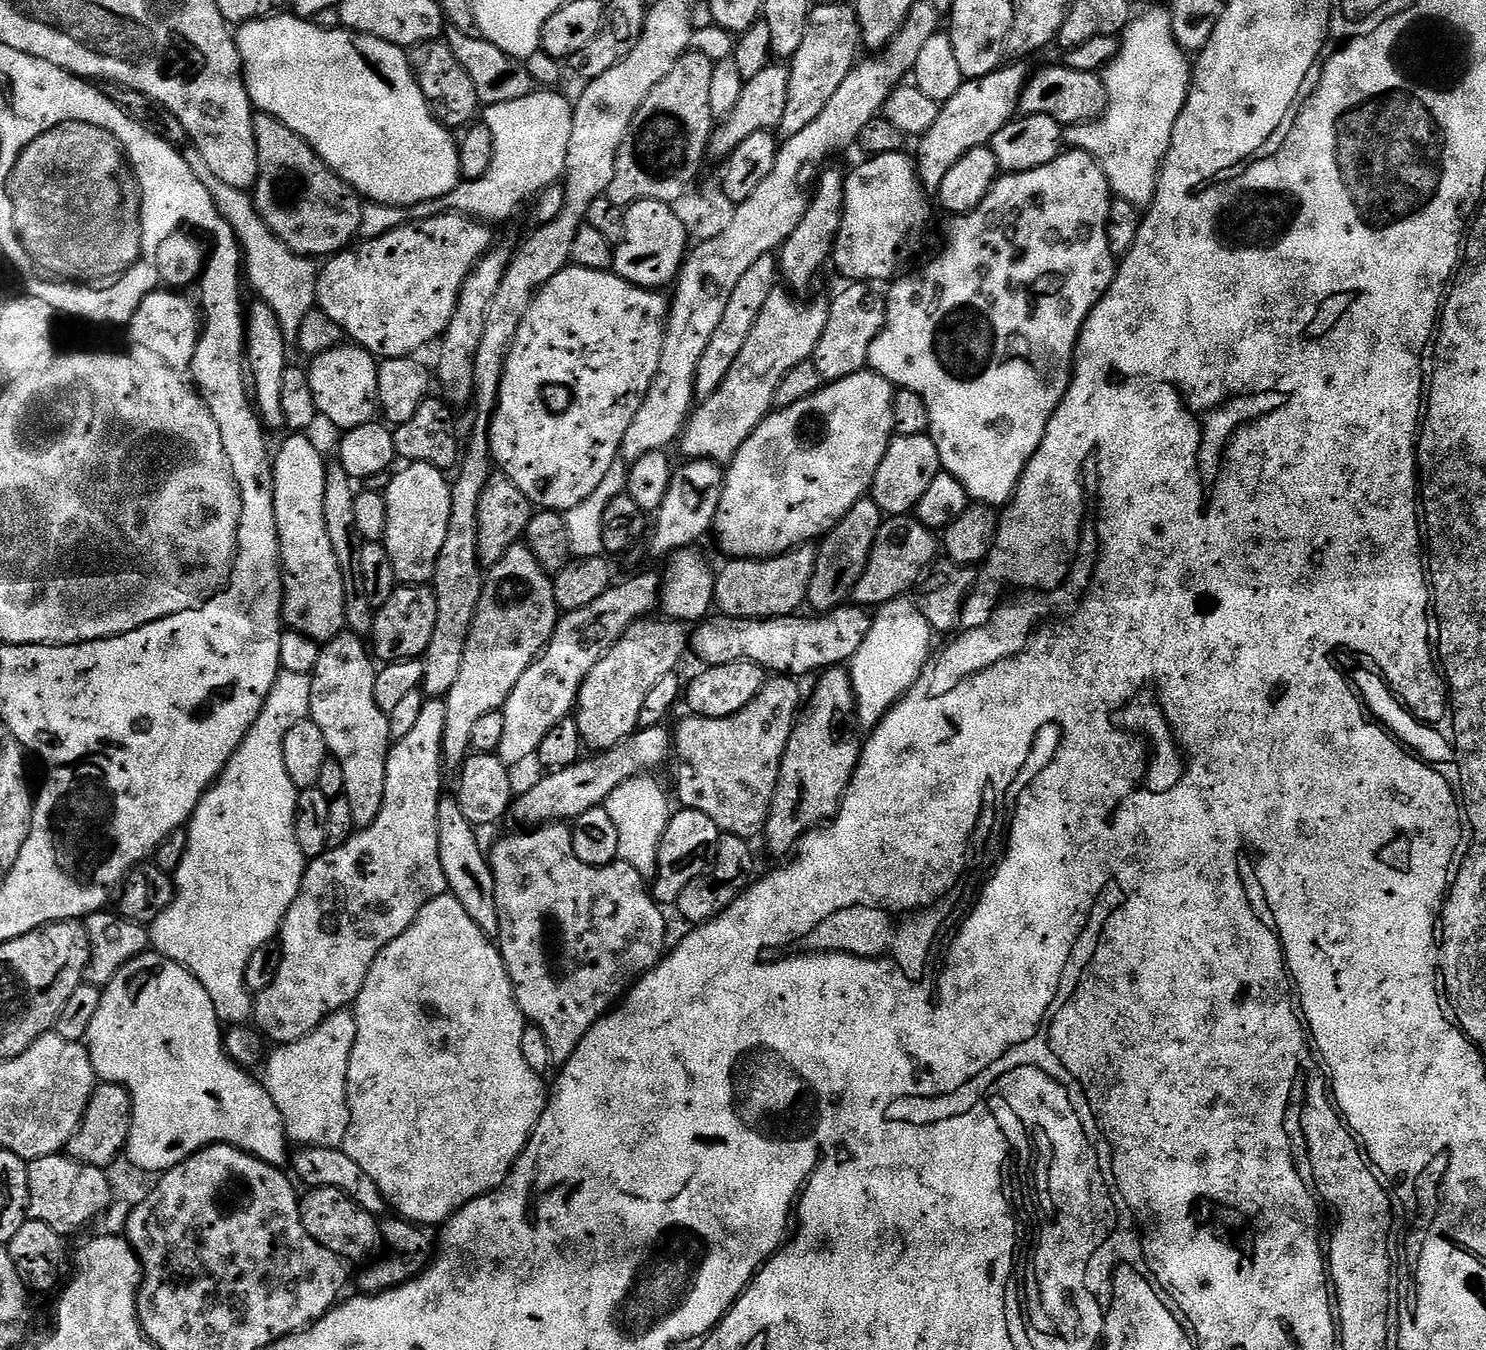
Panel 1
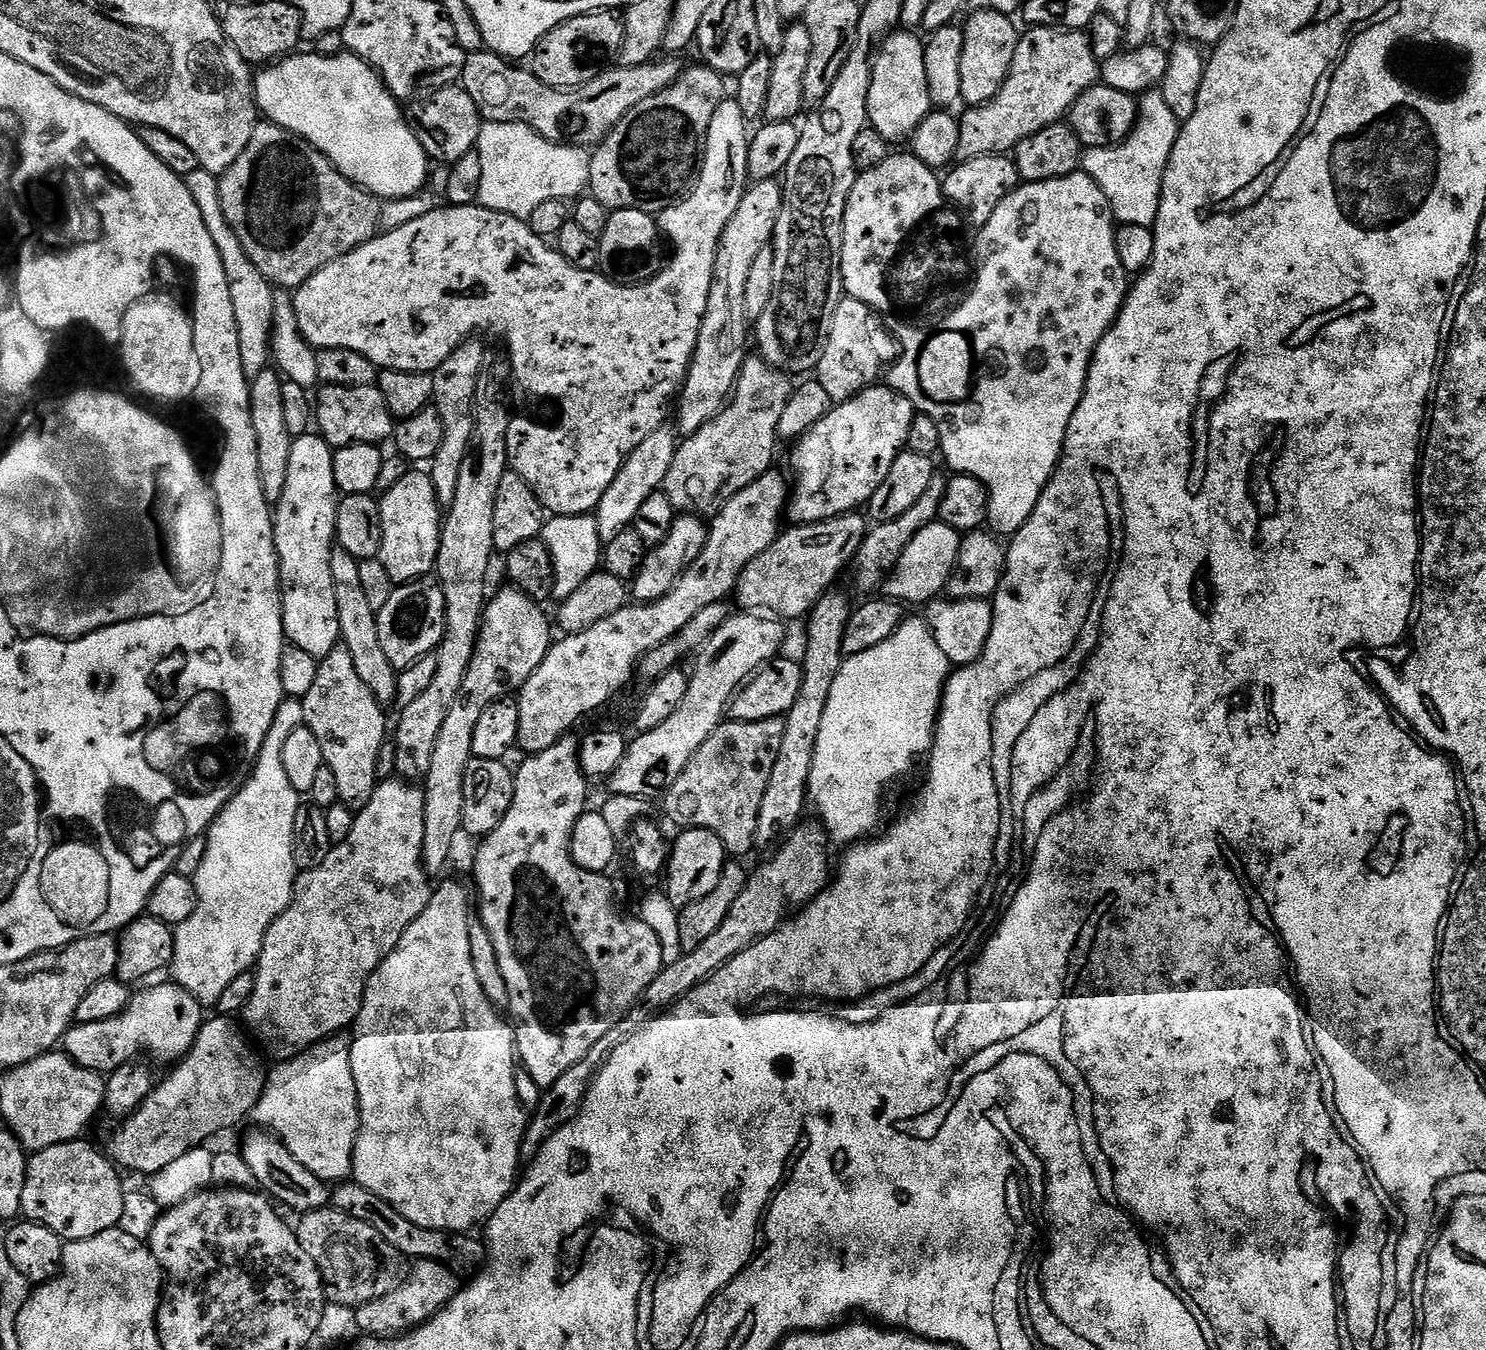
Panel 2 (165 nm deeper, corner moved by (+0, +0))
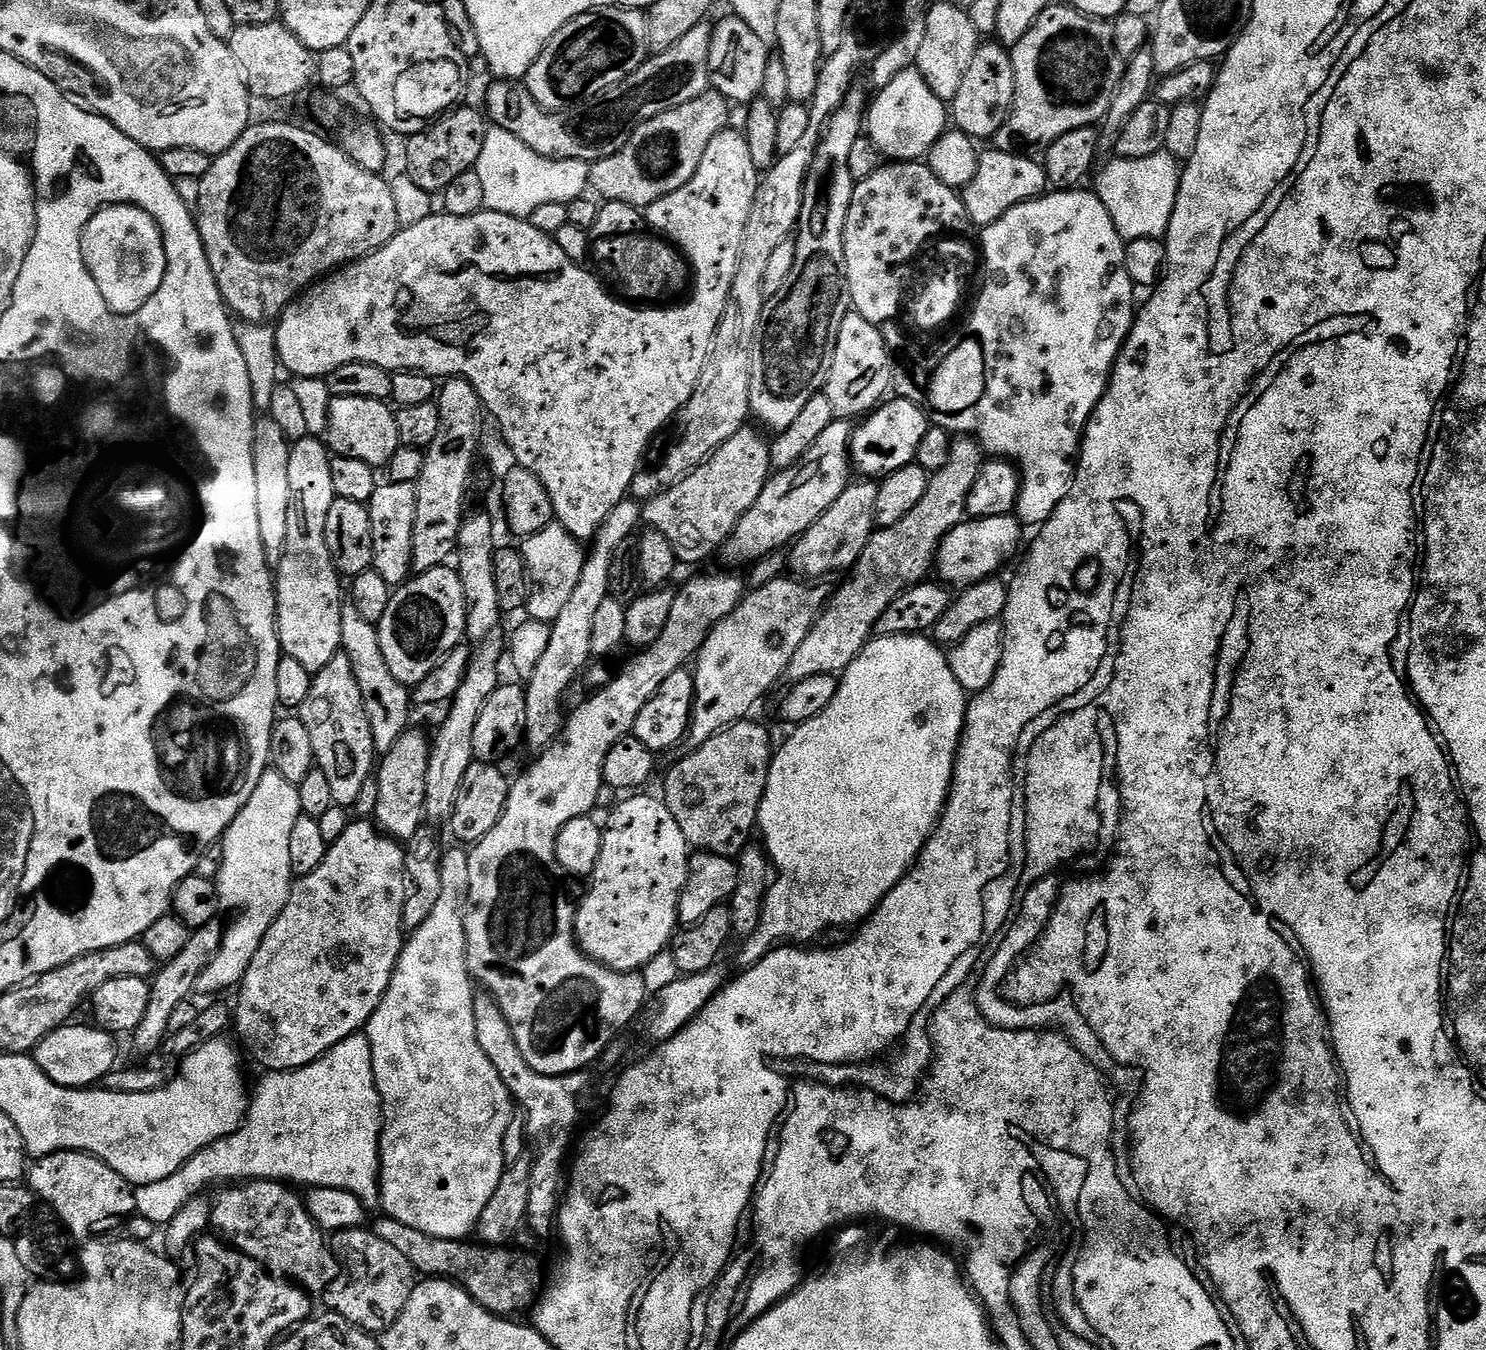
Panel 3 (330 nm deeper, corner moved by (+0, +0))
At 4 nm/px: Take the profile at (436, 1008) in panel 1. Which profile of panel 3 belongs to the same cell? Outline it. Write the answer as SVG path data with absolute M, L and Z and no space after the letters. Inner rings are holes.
M455 846L440 857L440 873L442 874L442 894L438 894L438 903L430 918L422 922L422 926L411 929L410 935L404 941L404 948L396 963L396 972L390 978L390 986L382 998L382 1002L368 1019L366 1035L370 1042L370 1054L374 1062L374 1078L380 1095L380 1111L382 1127L380 1129L380 1202L383 1211L393 1220L402 1222L414 1230L422 1230L422 1234L430 1234L447 1240L463 1240L475 1229L478 1218L490 1202L490 1194L502 1178L505 1170L503 1158L503 1138L510 1118L514 1113L514 1101L508 1093L506 1082L498 1078L498 1070L486 1058L482 1046L478 1046L478 1034L474 1031L474 981L468 973L468 947L466 946L466 926L464 914L466 911L466 893L470 886L470 858L463 847Z

